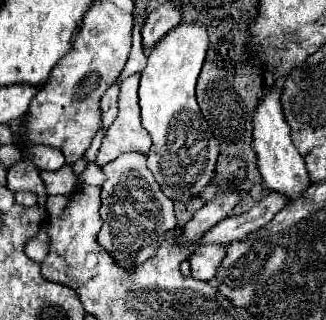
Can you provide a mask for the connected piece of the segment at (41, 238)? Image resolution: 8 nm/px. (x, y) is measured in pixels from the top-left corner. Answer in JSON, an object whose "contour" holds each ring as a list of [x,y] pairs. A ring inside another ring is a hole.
{"contour":[[[44,222],[44,224],[40,226],[40,232],[34,236],[34,240],[30,240],[30,242],[26,244],[28,256],[30,256],[32,260],[36,260],[36,262],[42,262],[44,256],[48,254],[48,236],[46,236],[46,230],[48,230],[48,224]]]}

